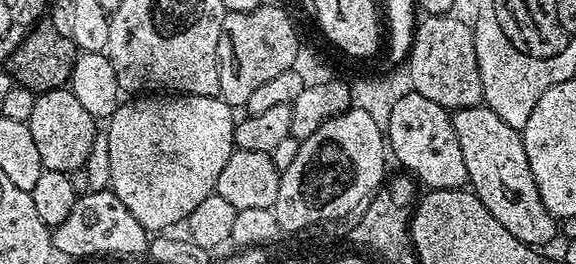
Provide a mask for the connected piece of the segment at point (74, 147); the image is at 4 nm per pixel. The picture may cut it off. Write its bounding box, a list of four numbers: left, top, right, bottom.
[27,86,97,174]

